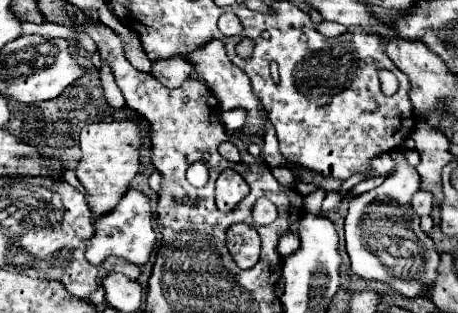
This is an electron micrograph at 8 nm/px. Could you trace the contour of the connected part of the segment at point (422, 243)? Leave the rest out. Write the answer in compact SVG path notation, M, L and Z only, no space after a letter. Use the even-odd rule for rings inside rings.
M396 163L396 169L384 183L364 195L358 197L358 205L364 211L348 211L346 215L346 251L352 261L352 271L366 281L380 281L388 287L400 291L404 297L418 297L428 293L426 287L436 277L438 253L434 251L432 239L422 233L420 219L414 217L412 209L408 209L410 195L420 189L420 175L408 163ZM372 205L380 207L372 207ZM402 231L402 233L394 233Z

